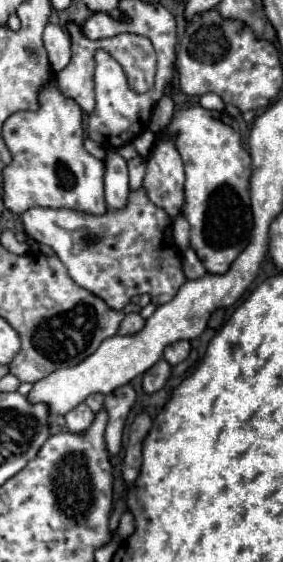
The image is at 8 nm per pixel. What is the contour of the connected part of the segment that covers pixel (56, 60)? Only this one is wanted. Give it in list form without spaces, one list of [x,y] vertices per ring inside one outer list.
[[[47,24],[43,32],[43,42],[49,54],[53,72],[63,70],[71,60],[71,38],[59,24]]]

